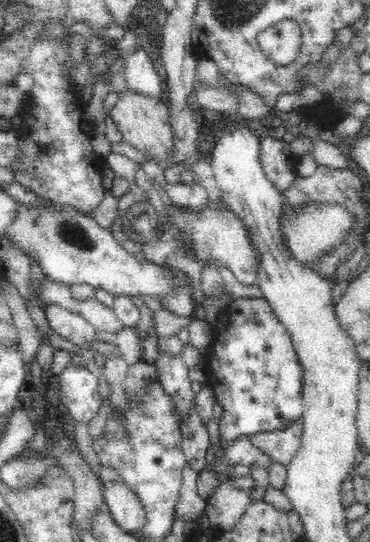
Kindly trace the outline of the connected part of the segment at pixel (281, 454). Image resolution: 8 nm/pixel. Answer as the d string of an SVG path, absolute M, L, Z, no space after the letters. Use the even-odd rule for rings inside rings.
M303 416L297 417L285 429L256 433L250 436L255 447L267 453L275 462L288 465L302 442Z

